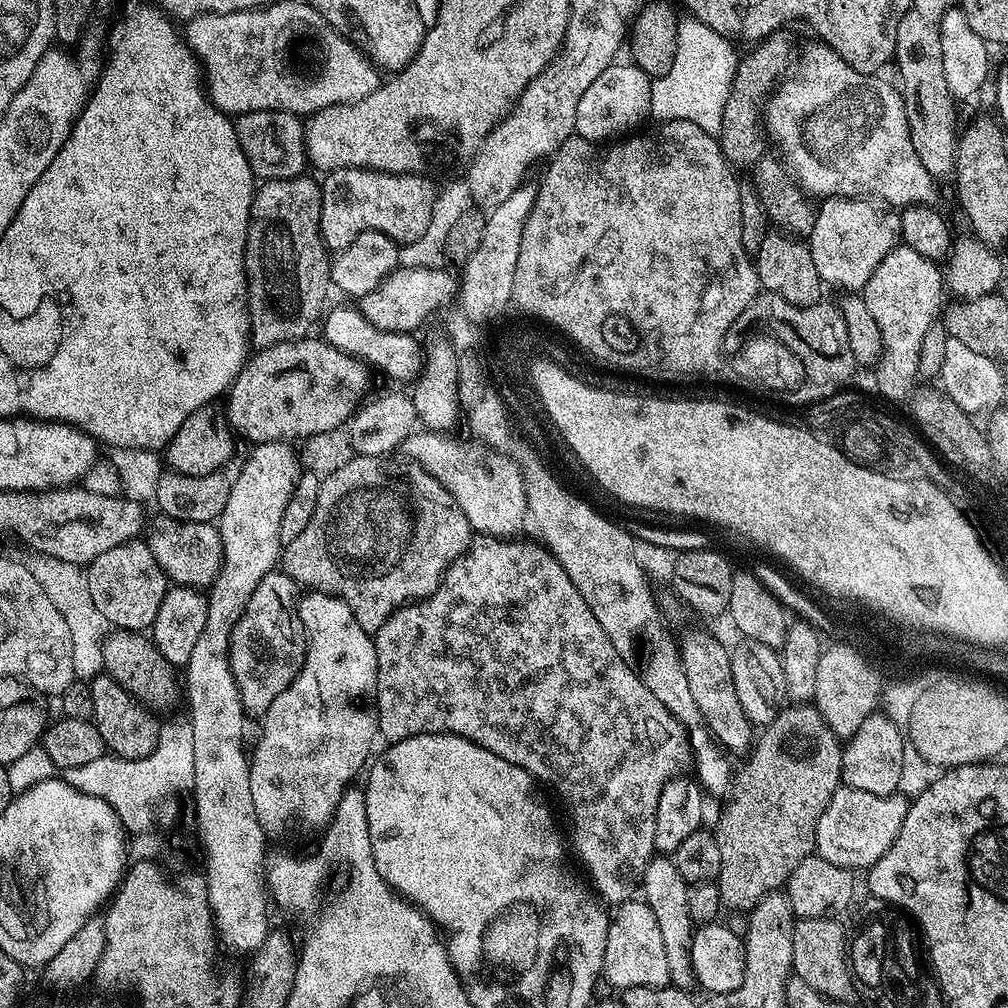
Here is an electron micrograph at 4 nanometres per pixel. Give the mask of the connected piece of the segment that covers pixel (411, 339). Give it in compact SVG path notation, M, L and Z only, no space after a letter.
M359 307L352 308L332 308L327 309L326 315L322 320L322 328L324 324L323 339L328 341L328 344L338 350L346 353L348 356L353 356L357 360L364 361L365 365L371 366L373 369L381 368L386 375L394 380L408 380L407 382L415 381L419 376L421 368L424 367L424 353L422 344L415 335L407 332L383 332L378 330L378 326L374 326L371 321L364 316Z

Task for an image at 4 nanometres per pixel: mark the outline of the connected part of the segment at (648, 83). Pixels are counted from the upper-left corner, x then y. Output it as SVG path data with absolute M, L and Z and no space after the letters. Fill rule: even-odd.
M613 62L609 68L602 70L586 94L582 94L582 102L578 102L575 135L593 142L608 142L639 129L639 124L649 119L652 80L637 64L620 63Z

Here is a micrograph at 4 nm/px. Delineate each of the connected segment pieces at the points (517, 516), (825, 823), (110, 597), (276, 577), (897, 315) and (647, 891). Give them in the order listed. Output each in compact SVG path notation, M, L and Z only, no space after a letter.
M417 430L408 437L406 449L408 448L409 454L412 455L409 456L411 463L420 464L430 475L438 478L438 482L442 482L442 486L446 486L446 490L450 490L450 494L454 498L454 502L458 502L462 514L466 514L473 533L497 538L515 537L517 535L515 532L523 526L524 520L526 522L526 517L529 515L527 486L521 465L513 457L504 456L484 443L479 443L472 438L465 439L455 440L452 434L437 434L431 430Z
M847 786L837 788L834 798L830 798L830 806L822 810L822 818L816 823L815 855L834 866L853 870L871 868L886 850L890 850L894 838L898 838L898 830L902 830L910 800L900 795L879 796Z
M137 538L122 546L114 546L114 550L106 550L106 554L98 554L98 558L94 558L86 568L89 592L94 605L98 606L99 613L106 618L106 622L113 629L133 634L151 629L154 618L158 618L158 606L162 606L162 598L170 587L170 581L164 575L162 566L158 566L158 558L154 558L151 547L145 541L143 544L142 541L143 539Z
M274 570L270 574L266 574L266 578L262 578L262 582L258 582L242 618L236 624L234 636L239 643L241 640L248 647L249 654L256 659L248 664L249 676L248 681L243 681L242 695L251 707L253 704L257 708L257 713L263 714L268 711L268 707L272 705L274 698L278 694L282 694L282 690L286 690L290 686L290 682L294 682L294 678L300 672L300 667L304 665L306 637L300 621L298 585L287 572Z
M902 242L892 248L870 274L870 282L866 282L862 297L881 330L884 352L883 361L876 372L876 384L886 399L900 400L917 387L923 339L926 330L938 320L945 307L944 296L946 276L941 265L937 261L927 260L918 254L918 250L910 250Z
M664 854L655 855L647 864L646 874L641 884L643 899L652 910L657 919L658 928L662 933L662 942L665 943L666 960L669 963L670 982L675 987L683 987L686 981L693 979L692 959L689 956L691 948L694 921L687 901L688 884L678 872L675 861Z

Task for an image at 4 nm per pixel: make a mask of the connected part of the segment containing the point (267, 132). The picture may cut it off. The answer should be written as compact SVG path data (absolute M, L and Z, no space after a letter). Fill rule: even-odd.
M245 112L235 117L234 123L253 176L264 180L289 180L305 171L306 124L301 117L295 116L293 112Z

